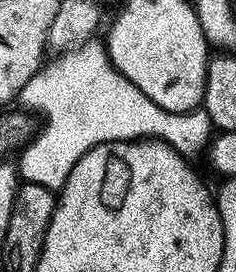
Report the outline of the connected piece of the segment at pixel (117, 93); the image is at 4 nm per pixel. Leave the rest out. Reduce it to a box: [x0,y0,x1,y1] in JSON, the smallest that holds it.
[16,42,216,189]

